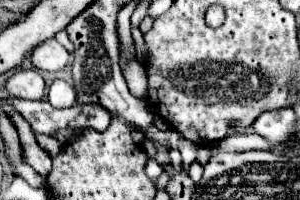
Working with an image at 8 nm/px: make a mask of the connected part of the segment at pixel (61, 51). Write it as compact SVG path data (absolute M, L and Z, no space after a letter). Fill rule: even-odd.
M55 38L41 42L31 52L31 62L35 64L35 68L45 70L45 72L59 72L59 70L63 70L67 60L69 60L69 52Z

